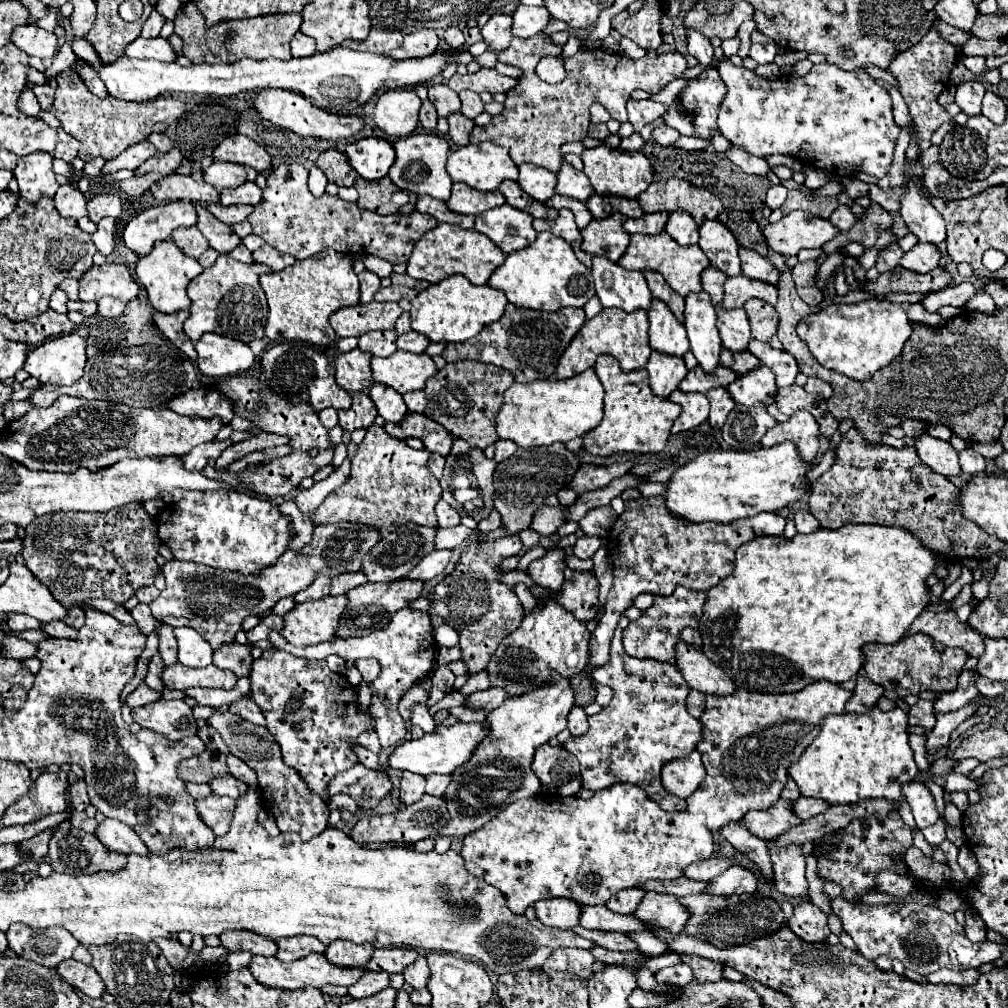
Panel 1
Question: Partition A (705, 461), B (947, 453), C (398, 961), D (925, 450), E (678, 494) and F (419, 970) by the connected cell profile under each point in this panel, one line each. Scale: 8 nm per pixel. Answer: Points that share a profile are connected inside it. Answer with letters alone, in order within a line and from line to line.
A E
B D
C
F

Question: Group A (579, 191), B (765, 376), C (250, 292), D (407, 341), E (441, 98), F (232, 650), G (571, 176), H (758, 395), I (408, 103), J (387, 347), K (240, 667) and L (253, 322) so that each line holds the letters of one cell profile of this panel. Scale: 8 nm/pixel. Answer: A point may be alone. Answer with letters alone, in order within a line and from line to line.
A G
B H
C L
D
E
F K
I
J

